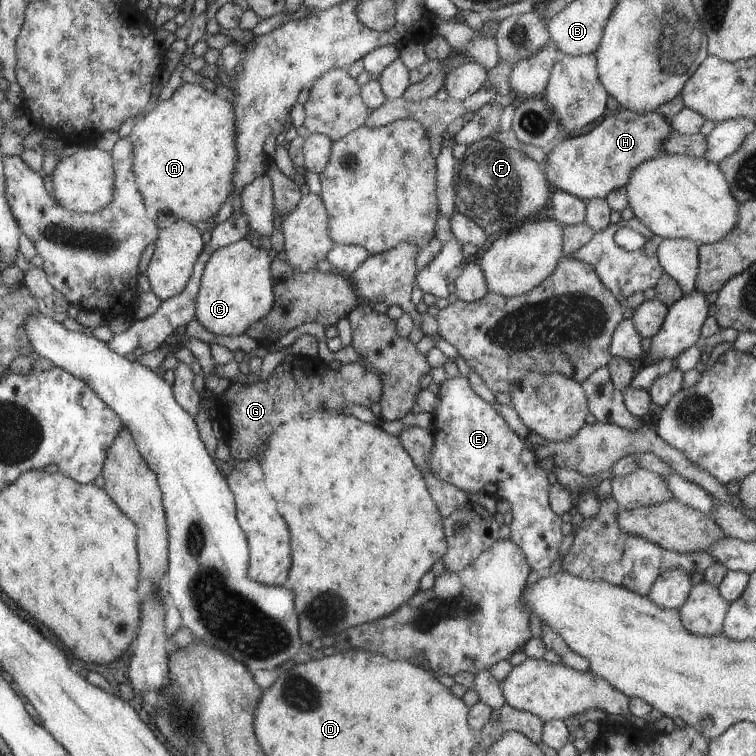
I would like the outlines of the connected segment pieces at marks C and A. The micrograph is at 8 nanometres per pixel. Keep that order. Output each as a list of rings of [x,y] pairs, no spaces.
[[[250,236],[220,247],[205,263],[195,301],[194,315],[205,330],[225,336],[243,335],[250,324],[262,319],[274,306],[269,256],[249,244]]]
[[[182,82],[173,94],[159,102],[151,111],[144,114],[130,130],[132,140],[133,171],[146,204],[151,220],[160,229],[169,227],[179,219],[197,222],[215,216],[219,206],[227,200],[231,192],[232,176],[235,174],[236,130],[233,130],[233,108],[229,102],[221,100],[217,94],[203,90],[201,85]]]

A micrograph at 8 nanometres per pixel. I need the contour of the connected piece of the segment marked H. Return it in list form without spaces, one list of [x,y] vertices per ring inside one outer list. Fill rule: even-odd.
[[[619,108],[587,134],[563,139],[552,144],[547,150],[544,163],[547,180],[557,190],[568,192],[582,201],[605,199],[616,188],[625,187],[632,172],[644,161],[663,154],[663,144],[673,130],[669,120],[655,112],[640,115]]]

